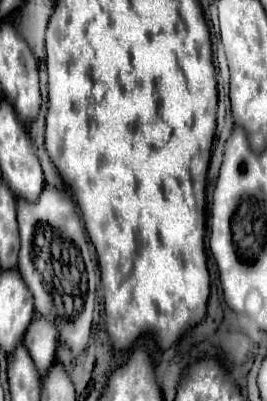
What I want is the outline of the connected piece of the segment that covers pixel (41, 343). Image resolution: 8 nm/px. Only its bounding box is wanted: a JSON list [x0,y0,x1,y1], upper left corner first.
[23,317,57,377]

